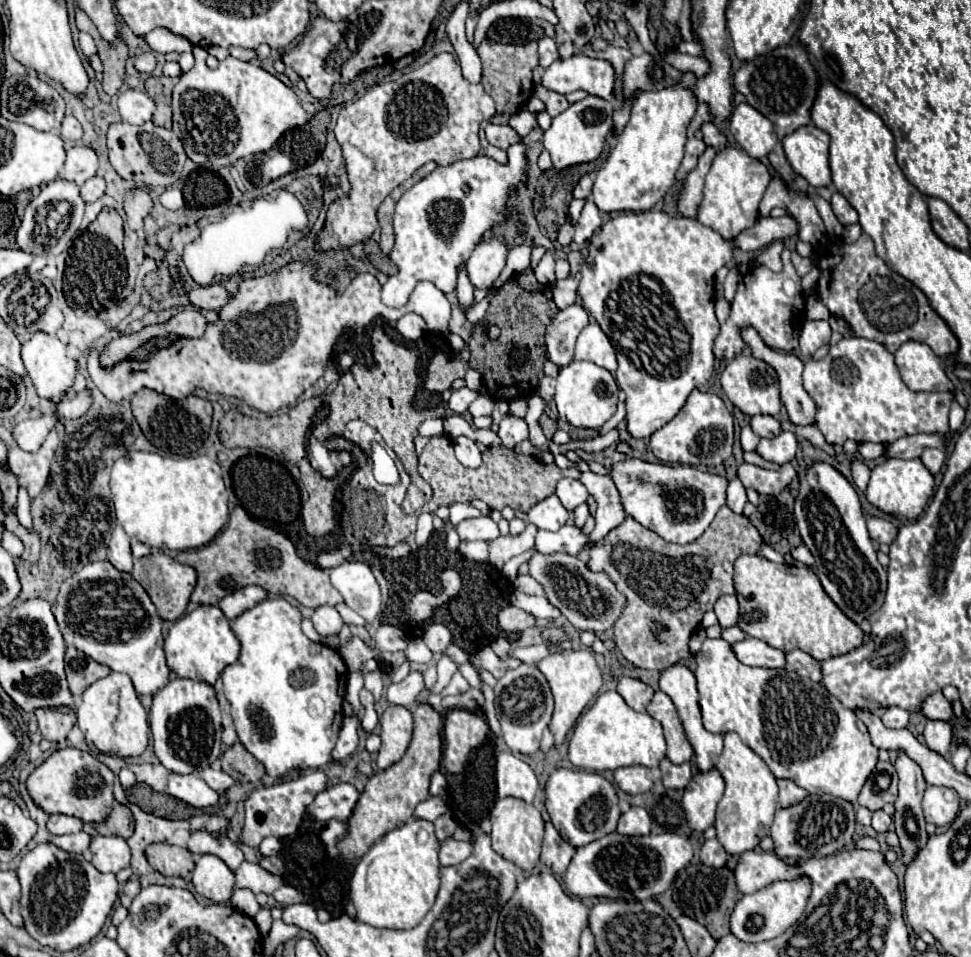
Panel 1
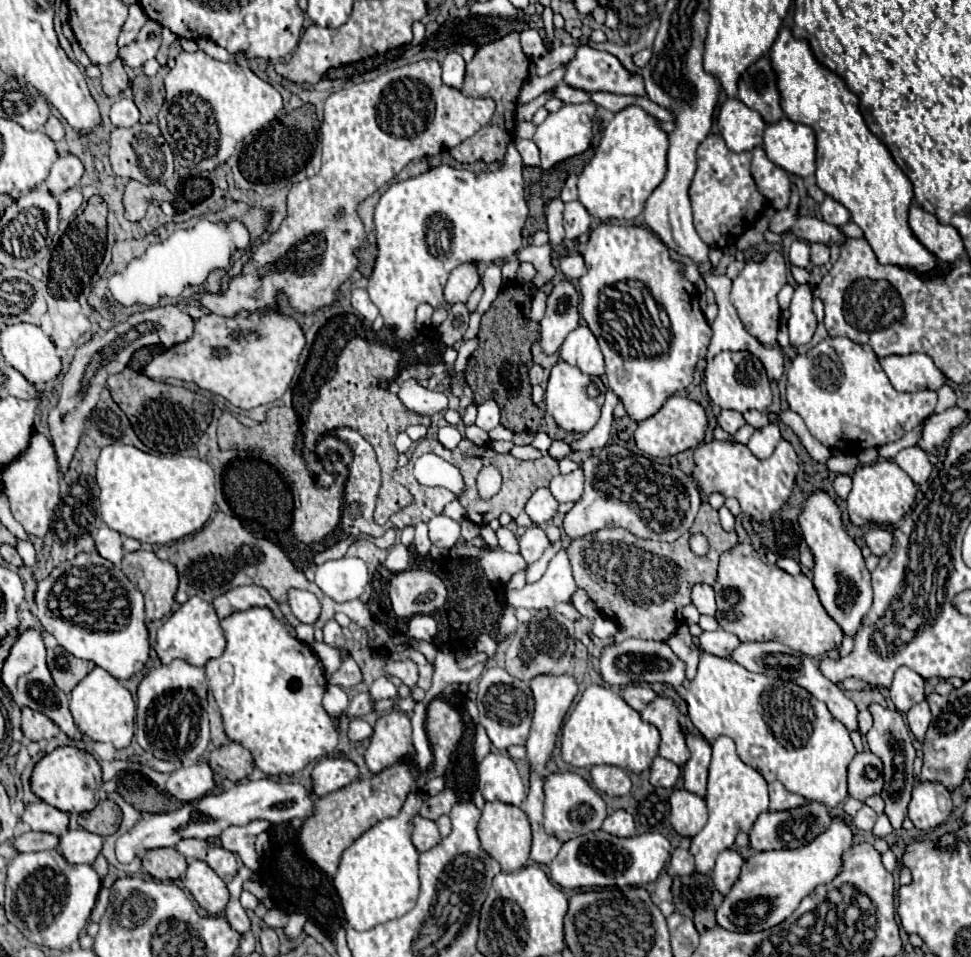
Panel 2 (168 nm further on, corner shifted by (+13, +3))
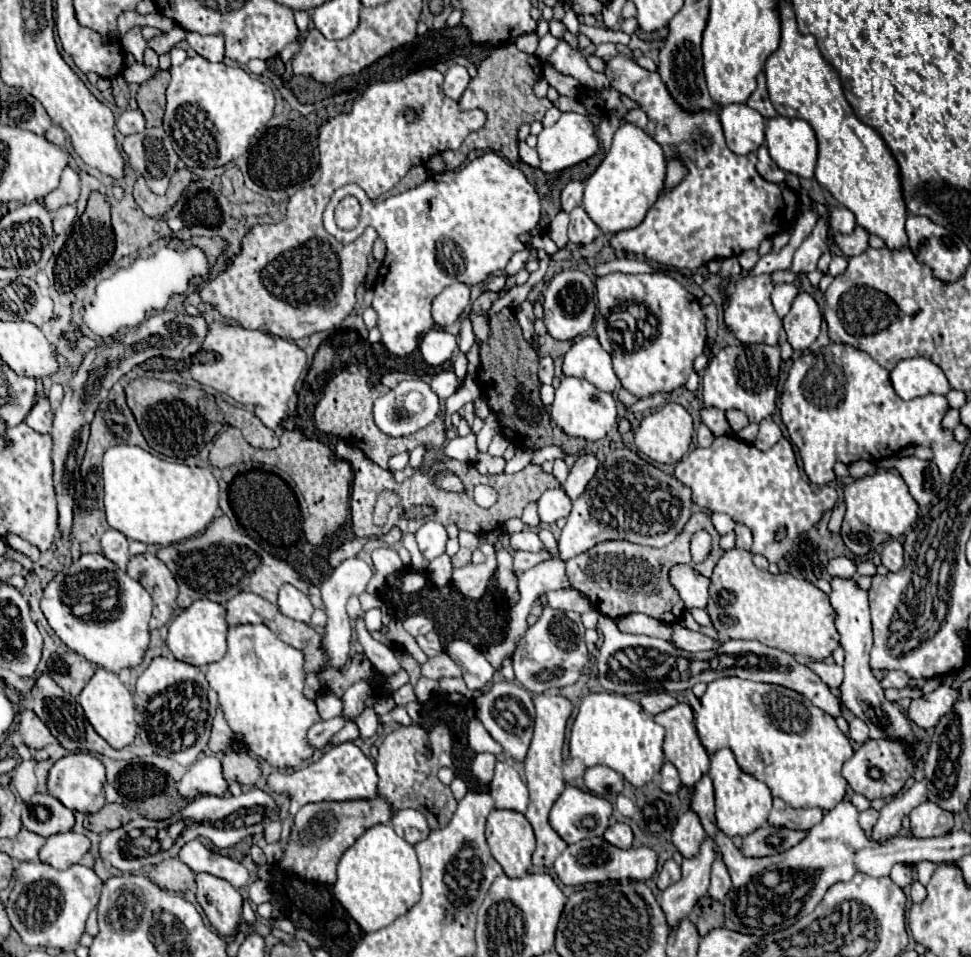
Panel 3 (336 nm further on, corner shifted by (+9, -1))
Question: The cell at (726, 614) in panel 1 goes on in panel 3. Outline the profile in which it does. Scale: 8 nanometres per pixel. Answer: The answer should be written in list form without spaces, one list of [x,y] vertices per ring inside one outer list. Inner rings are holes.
[[[676,564],[670,568],[670,584],[686,604],[686,608],[706,608],[710,580],[698,574],[690,564]]]

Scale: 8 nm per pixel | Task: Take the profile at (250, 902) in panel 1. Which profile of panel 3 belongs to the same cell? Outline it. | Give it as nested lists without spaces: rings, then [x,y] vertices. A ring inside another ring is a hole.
[[[190,840],[180,848],[180,860],[192,872],[206,872],[218,878],[228,880],[234,888],[242,888],[248,882],[248,870],[230,858],[224,858],[212,850],[208,850],[200,840]]]

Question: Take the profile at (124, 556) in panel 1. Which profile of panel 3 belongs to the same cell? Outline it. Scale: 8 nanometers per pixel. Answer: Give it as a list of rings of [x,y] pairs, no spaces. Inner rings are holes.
[[[106,530],[102,536],[102,554],[112,560],[120,570],[126,570],[126,564],[130,560],[128,552],[128,538],[118,530]]]

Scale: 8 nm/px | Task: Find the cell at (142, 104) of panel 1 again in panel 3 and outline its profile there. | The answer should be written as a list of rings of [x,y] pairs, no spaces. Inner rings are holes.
[[[124,110],[122,116],[116,122],[116,128],[128,136],[128,134],[138,134],[144,130],[144,116],[140,110]]]

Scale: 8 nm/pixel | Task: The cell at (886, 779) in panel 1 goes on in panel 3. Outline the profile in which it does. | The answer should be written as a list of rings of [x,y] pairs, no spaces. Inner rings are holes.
[[[880,738],[880,740],[866,740],[850,760],[844,762],[844,768],[842,768],[842,774],[844,778],[848,780],[848,784],[852,786],[854,792],[866,796],[868,800],[874,800],[874,798],[888,798],[888,796],[894,796],[898,794],[898,790],[902,788],[902,784],[914,774],[914,768],[916,768],[916,762],[920,760],[920,754],[918,754],[918,746],[920,746],[920,740],[916,740],[914,744],[906,744],[902,740],[892,740],[892,738]],[[876,766],[882,776],[880,780],[872,780],[868,776],[868,768]]]

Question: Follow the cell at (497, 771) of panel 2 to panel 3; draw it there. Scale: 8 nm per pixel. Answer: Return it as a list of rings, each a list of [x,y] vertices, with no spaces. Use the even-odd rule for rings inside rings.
[[[496,762],[490,794],[496,802],[496,808],[524,812],[528,806],[528,788],[510,762]]]

